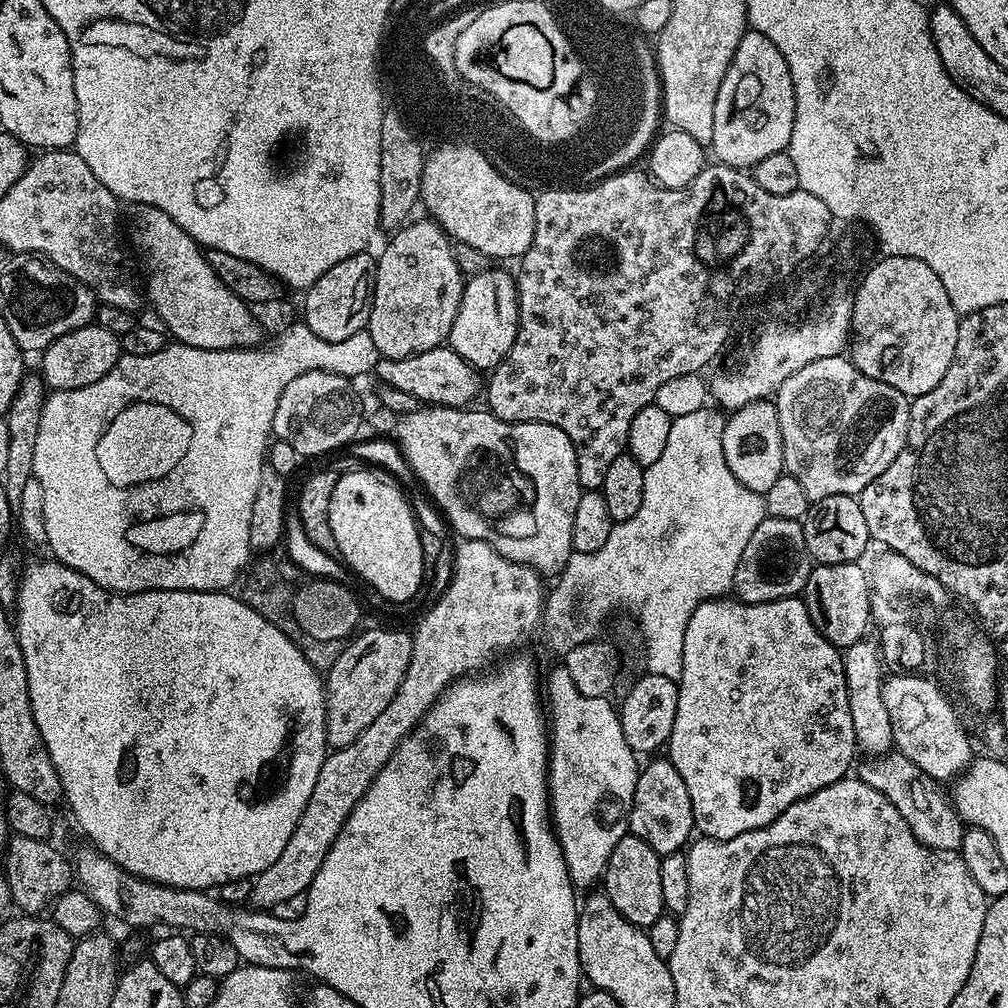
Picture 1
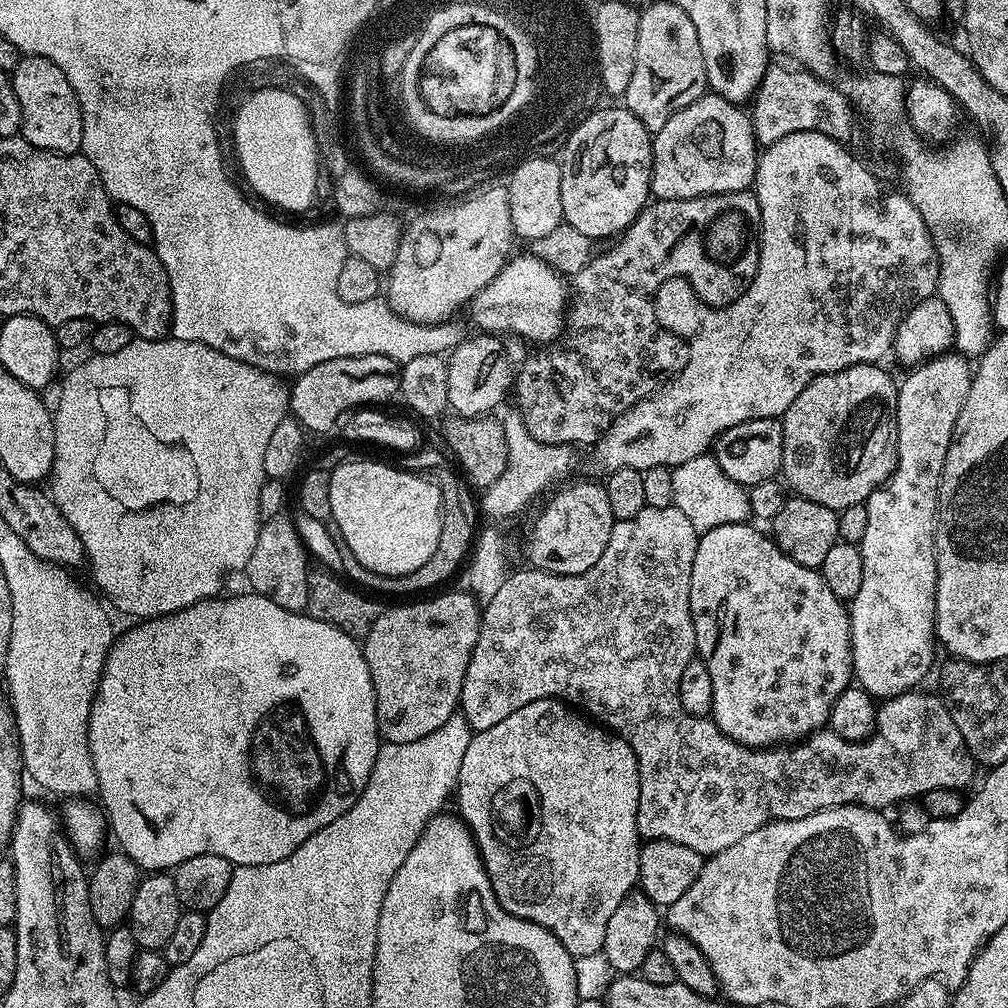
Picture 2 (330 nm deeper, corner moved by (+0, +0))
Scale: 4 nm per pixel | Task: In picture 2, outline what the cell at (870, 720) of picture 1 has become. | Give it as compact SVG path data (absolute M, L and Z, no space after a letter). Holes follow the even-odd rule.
M949 350L943 354L937 354L927 360L922 364L915 365L911 369L912 372L908 377L903 381L902 379L899 381L897 390L896 390L896 469L888 475L888 479L884 481L880 487L874 489L870 495L868 495L868 499L866 501L868 506L868 513L866 514L866 534L862 534L862 538L859 542L859 550L862 554L862 587L858 589L858 594L852 601L850 601L850 611L848 613L848 617L850 618L850 626L852 627L852 670L854 673L854 680L859 687L866 689L869 696L873 698L887 698L889 696L897 696L898 694L902 694L903 692L909 692L912 689L915 689L917 686L923 685L920 684L924 680L924 675L927 674L928 671L932 668L932 644L934 648L934 637L936 635L936 623L934 622L934 610L936 609L936 541L934 539L934 533L936 531L936 527L938 525L938 505L940 502L940 479L942 478L942 470L944 469L944 463L946 462L946 454L950 450L950 442L952 441L952 435L954 434L954 426L958 422L958 414L962 410L962 406L966 402L966 394L970 390L970 386L972 385L972 374L974 368L971 363L965 357L957 354L955 351Z

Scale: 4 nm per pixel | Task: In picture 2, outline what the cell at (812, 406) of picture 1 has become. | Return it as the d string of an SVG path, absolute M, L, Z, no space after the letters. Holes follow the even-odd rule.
M879 363L855 364L846 370L815 376L790 402L784 411L784 466L783 479L797 497L835 510L865 503L870 493L880 487L896 469L896 390L897 381L891 380L880 369Z

